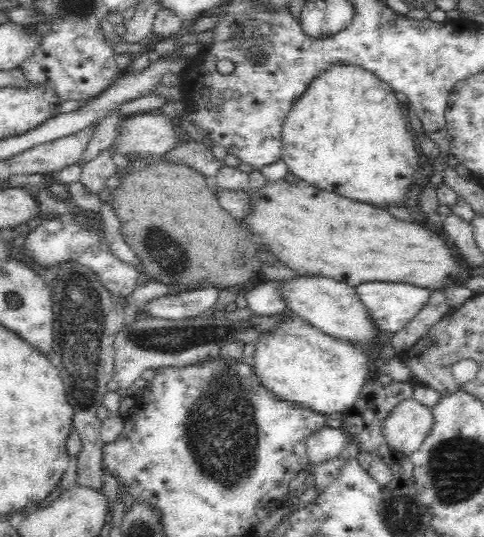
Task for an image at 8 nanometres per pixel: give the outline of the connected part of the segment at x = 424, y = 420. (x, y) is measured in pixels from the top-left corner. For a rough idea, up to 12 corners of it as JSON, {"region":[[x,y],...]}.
{"region":[[404,399],[384,419],[390,449],[409,456],[432,430],[432,412]]}

